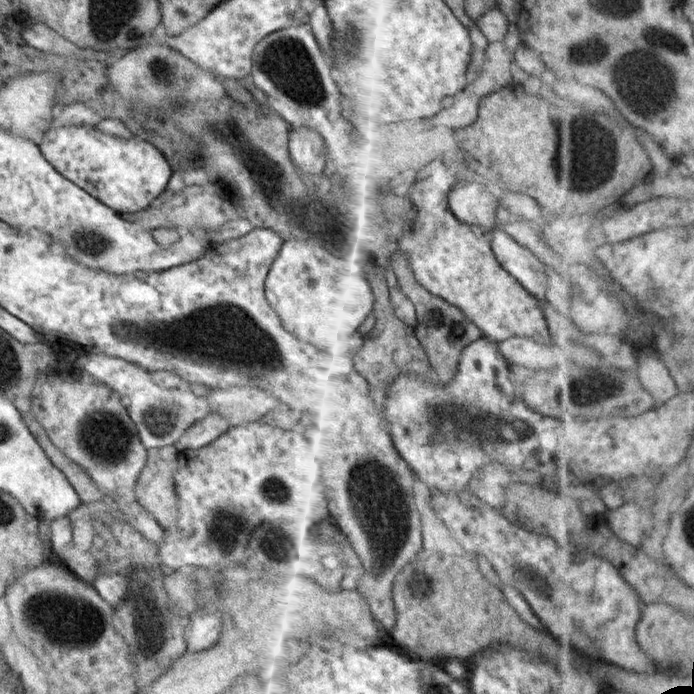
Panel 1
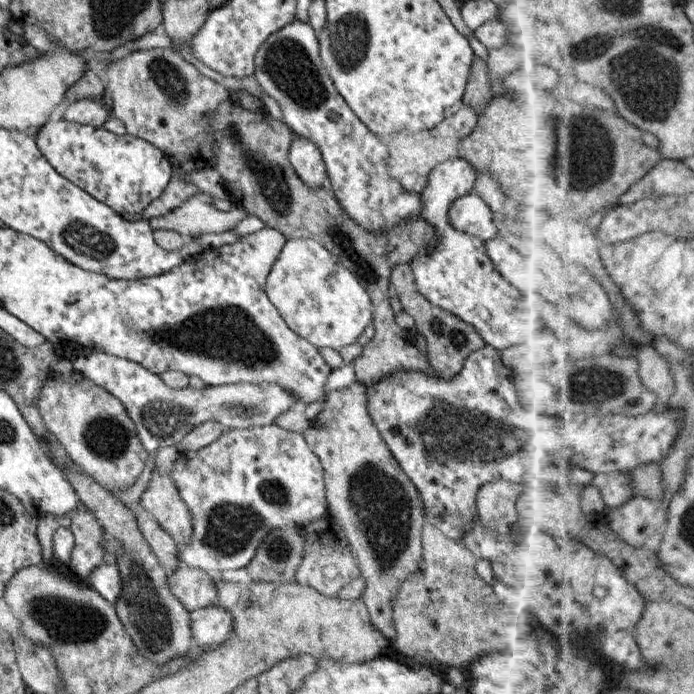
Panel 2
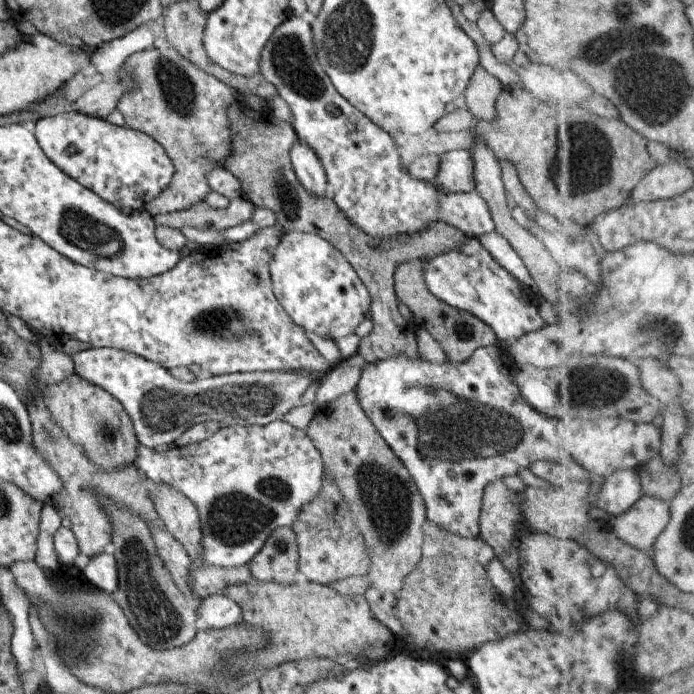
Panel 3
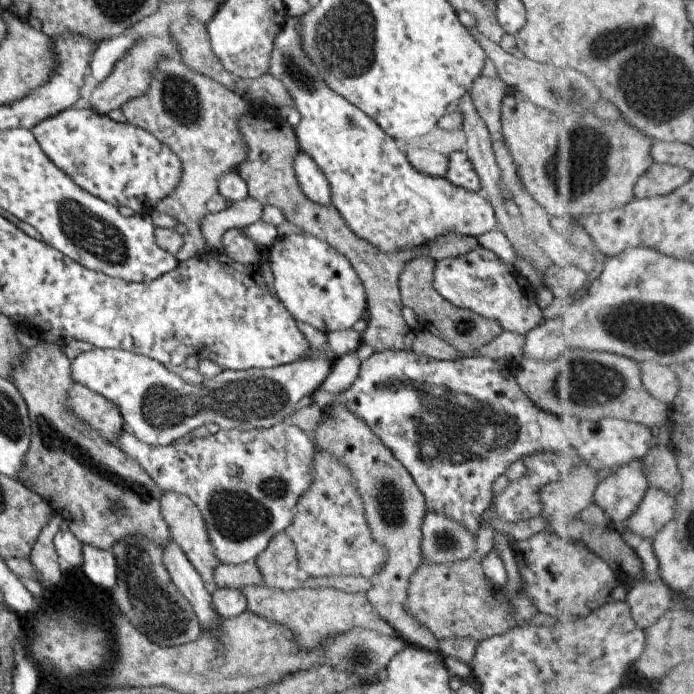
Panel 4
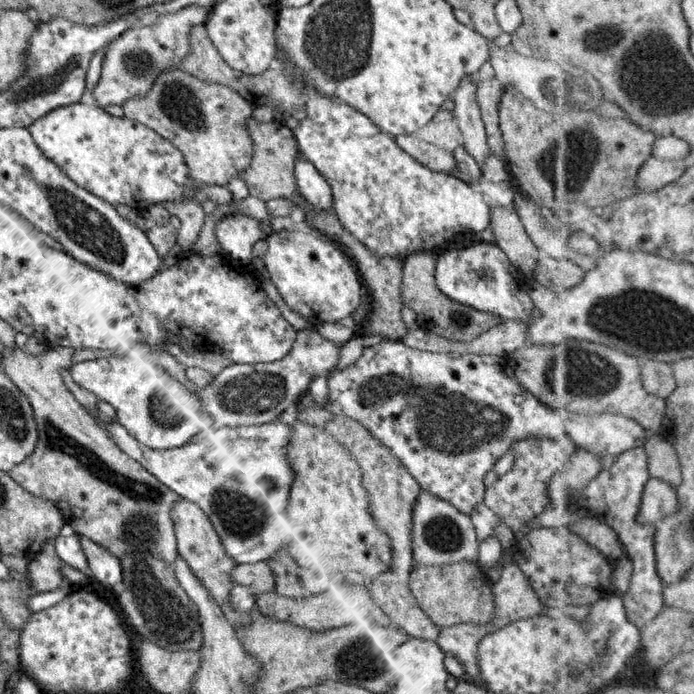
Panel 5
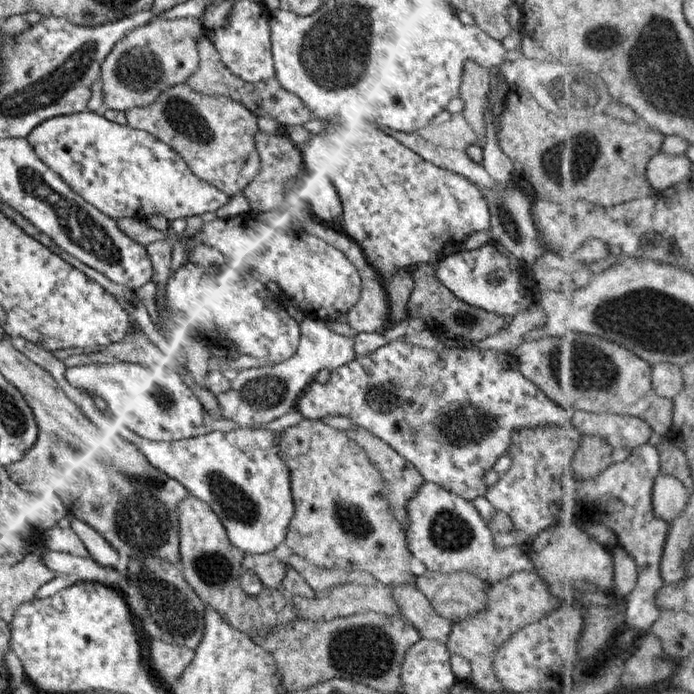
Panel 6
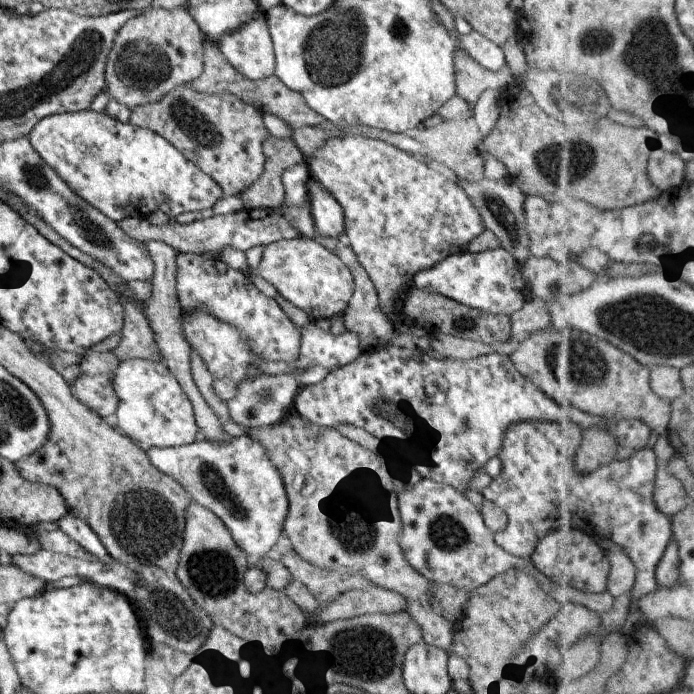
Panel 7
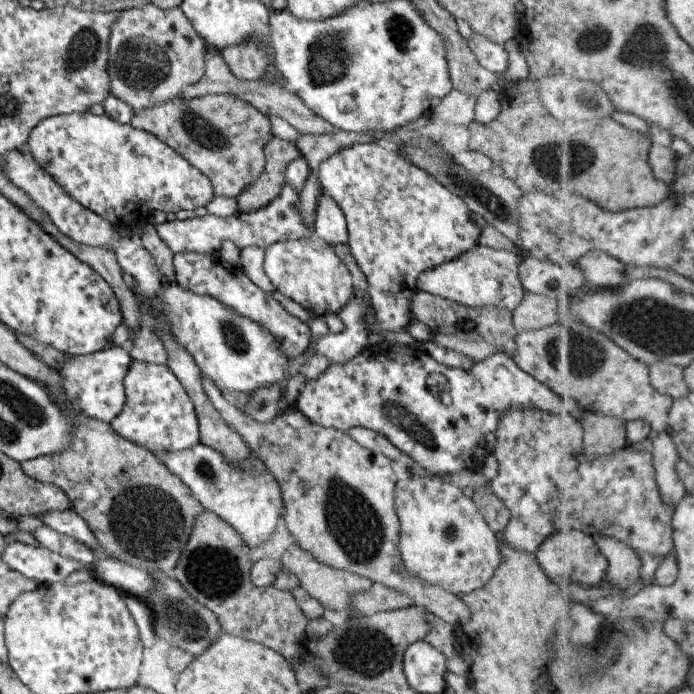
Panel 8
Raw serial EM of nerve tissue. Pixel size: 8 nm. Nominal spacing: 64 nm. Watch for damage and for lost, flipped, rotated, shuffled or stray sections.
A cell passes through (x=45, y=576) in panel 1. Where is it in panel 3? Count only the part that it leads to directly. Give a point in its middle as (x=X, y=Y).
(x=95, y=642)

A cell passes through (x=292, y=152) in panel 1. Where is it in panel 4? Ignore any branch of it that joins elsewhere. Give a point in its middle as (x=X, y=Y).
(x=313, y=183)

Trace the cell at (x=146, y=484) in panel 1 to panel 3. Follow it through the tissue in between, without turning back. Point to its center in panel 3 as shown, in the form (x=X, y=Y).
(x=177, y=514)

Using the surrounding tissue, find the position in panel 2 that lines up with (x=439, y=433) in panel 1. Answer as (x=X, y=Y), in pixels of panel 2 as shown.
(x=438, y=443)

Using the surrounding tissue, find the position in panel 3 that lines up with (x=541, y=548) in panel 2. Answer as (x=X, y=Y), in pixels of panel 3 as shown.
(x=544, y=553)

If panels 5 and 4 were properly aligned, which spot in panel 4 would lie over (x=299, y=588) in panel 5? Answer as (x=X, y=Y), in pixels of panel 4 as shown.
(x=295, y=584)

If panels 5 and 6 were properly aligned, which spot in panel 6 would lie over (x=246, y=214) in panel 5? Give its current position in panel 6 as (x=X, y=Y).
(x=248, y=222)

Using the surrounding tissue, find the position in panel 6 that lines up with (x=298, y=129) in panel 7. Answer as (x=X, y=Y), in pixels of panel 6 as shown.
(x=295, y=133)

